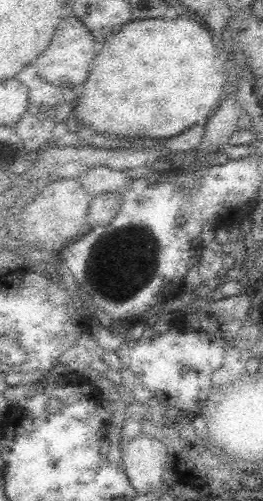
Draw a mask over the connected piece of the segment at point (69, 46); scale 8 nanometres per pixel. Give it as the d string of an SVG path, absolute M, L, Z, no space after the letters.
M72 18L62 20L62 24L58 24L54 38L50 40L48 48L42 52L33 63L36 66L38 76L42 76L44 80L58 84L58 86L75 86L80 88L80 82L86 80L88 72L90 72L90 64L94 62L96 50L94 50L94 36L88 32L88 28Z

